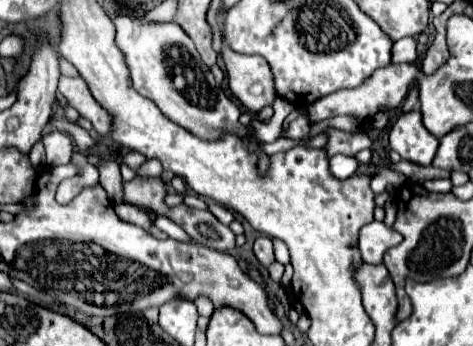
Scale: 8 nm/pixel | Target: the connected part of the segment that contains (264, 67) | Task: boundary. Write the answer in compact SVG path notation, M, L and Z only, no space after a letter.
M223 47L223 61L229 75L231 93L251 112L258 113L271 105L277 95L272 71L265 59L237 55L233 49Z

